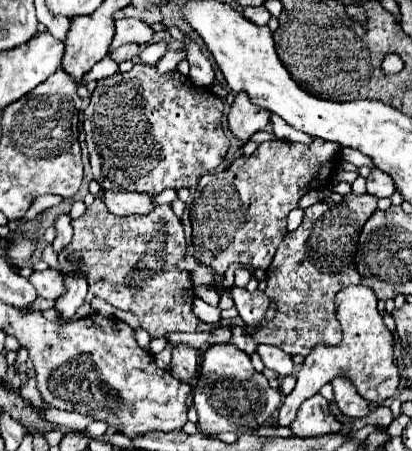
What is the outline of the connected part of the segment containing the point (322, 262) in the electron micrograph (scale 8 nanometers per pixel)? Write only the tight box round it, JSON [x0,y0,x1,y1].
[253,193,377,355]

